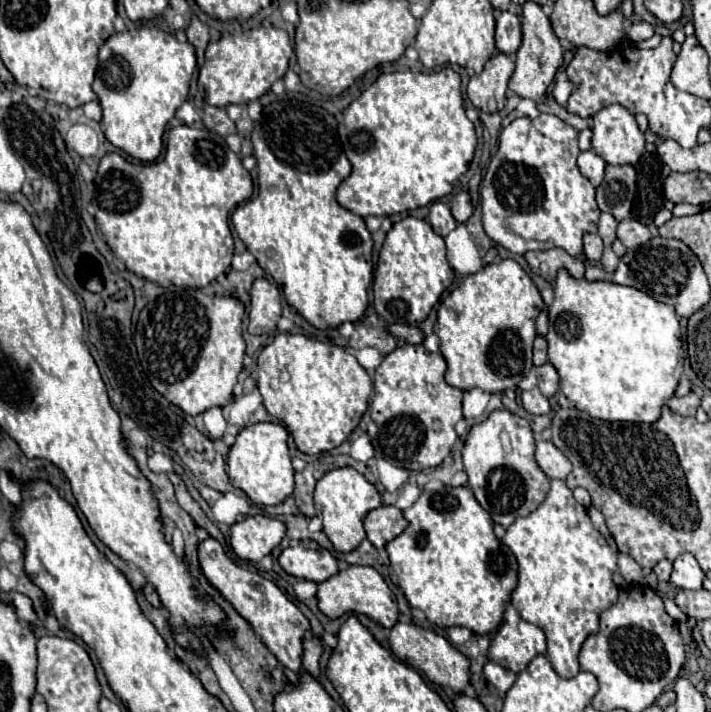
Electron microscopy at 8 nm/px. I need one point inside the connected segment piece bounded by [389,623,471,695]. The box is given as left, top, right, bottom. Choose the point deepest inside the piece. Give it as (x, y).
(426, 651)

